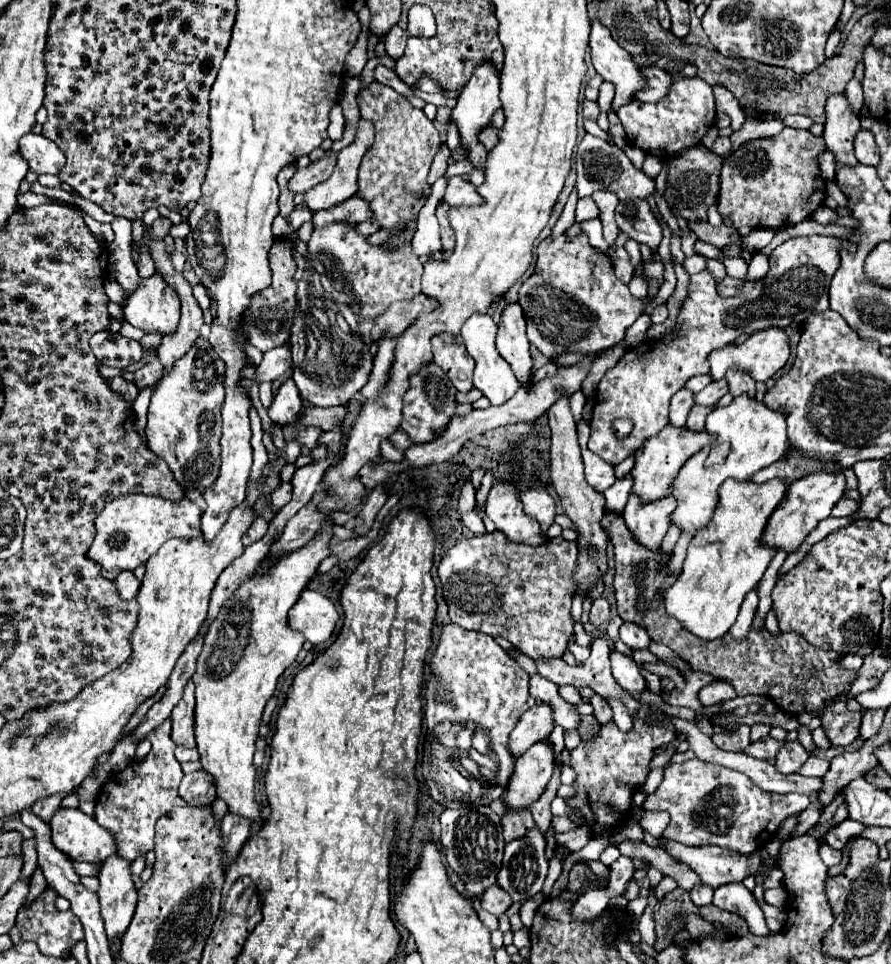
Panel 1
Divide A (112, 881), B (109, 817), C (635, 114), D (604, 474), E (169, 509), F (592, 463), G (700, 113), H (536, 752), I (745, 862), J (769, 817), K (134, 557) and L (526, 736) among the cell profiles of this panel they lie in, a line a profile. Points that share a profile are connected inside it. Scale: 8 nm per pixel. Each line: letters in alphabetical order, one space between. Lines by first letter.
A
B
C G
D F
E K
H
I
J
L

